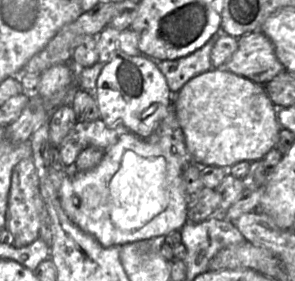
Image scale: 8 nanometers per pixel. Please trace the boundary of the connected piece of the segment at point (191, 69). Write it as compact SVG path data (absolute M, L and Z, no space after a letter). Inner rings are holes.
M213 35L202 47L189 55L173 60L155 60L166 78L172 96L190 79L213 68L211 51L218 36Z

